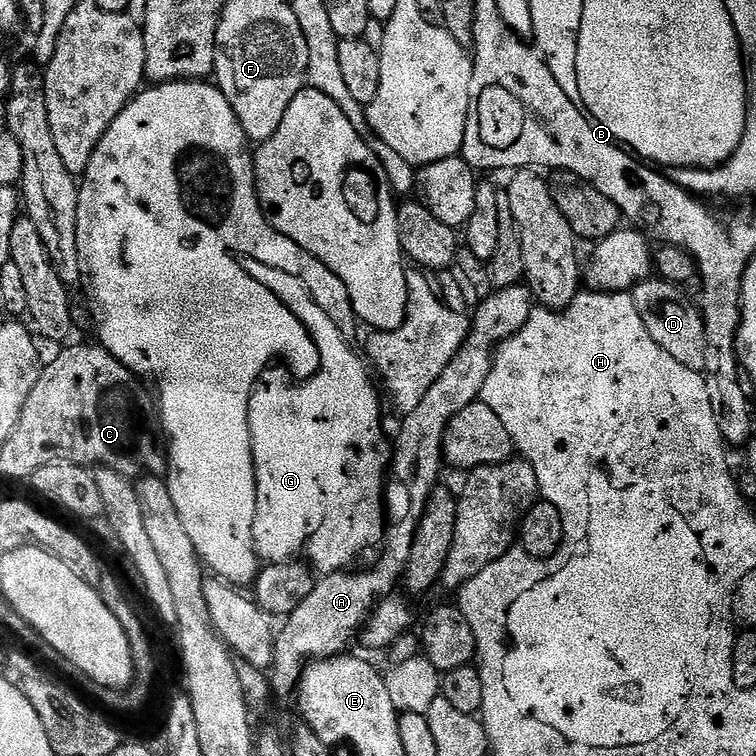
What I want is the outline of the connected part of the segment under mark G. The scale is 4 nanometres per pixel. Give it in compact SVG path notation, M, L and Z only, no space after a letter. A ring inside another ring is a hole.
M244 264L256 280L264 280L276 296L284 296L284 304L292 304L292 312L320 328L320 348L324 348L324 372L307 384L294 382L289 369L274 370L262 374L253 386L256 396L250 405L250 434L252 435L252 457L256 467L256 513L252 537L256 555L268 564L287 564L308 544L311 567L317 573L343 572L351 569L363 548L383 541L386 527L386 505L384 489L390 472L393 445L384 441L384 428L380 425L380 396L372 385L373 377L365 361L356 357L356 352L344 341L338 325L323 308L319 299L304 293L304 288L284 276L284 272L272 272L272 268L260 268L260 264Z

